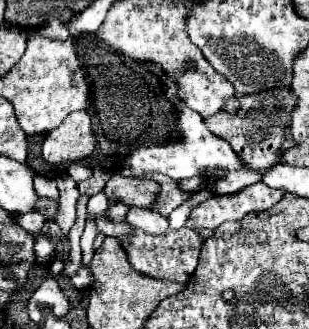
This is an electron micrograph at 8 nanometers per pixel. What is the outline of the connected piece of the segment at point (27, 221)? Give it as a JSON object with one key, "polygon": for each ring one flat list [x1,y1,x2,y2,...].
{"polygon":[[27,212,27,214,16,217,16,222,21,224,21,228,27,232,39,232,39,228,41,228,41,224,45,224,45,220,47,218,37,212]]}

